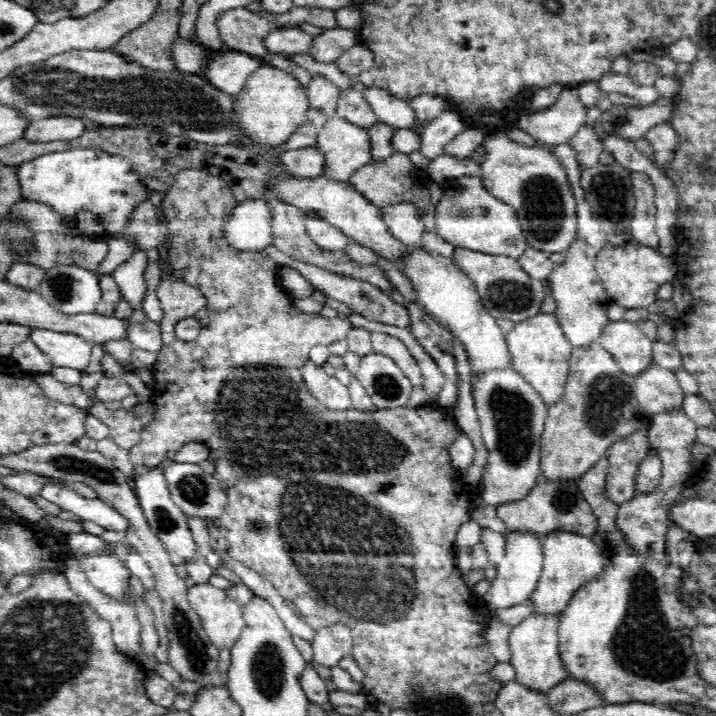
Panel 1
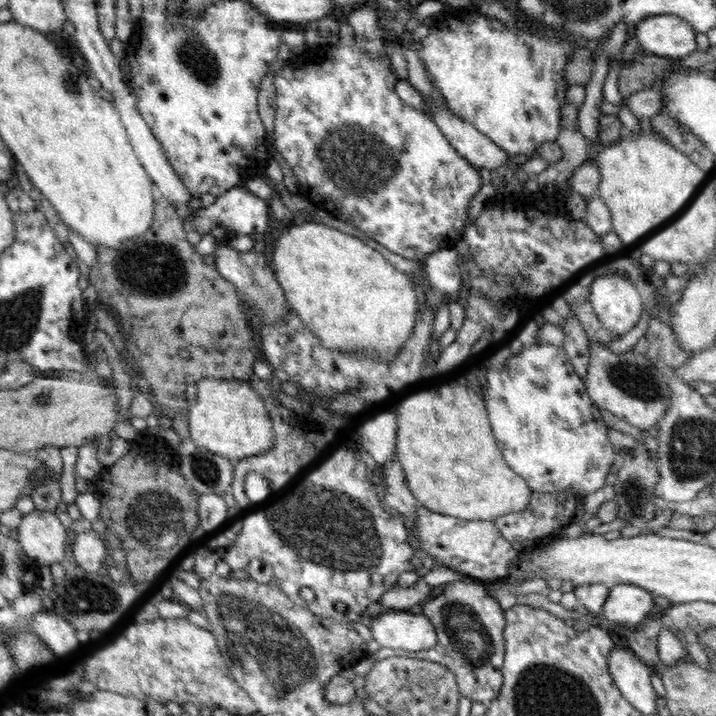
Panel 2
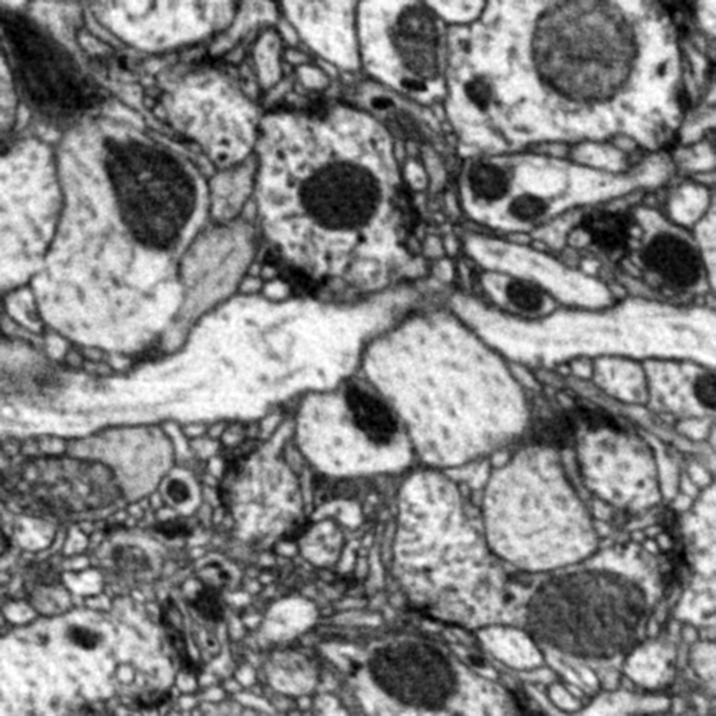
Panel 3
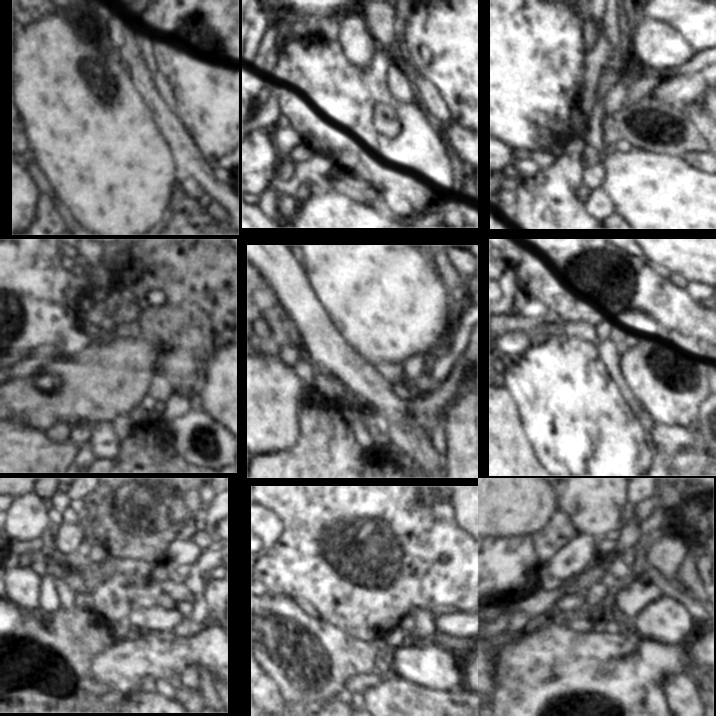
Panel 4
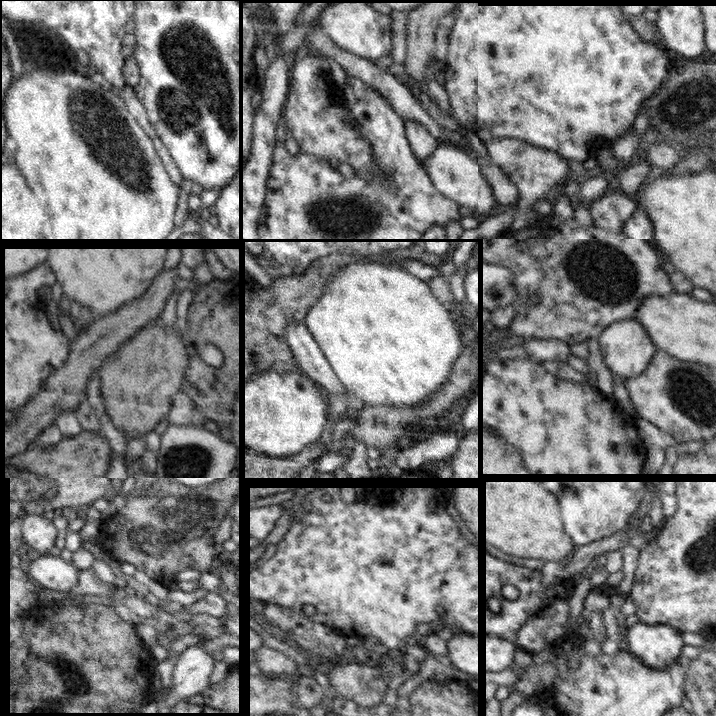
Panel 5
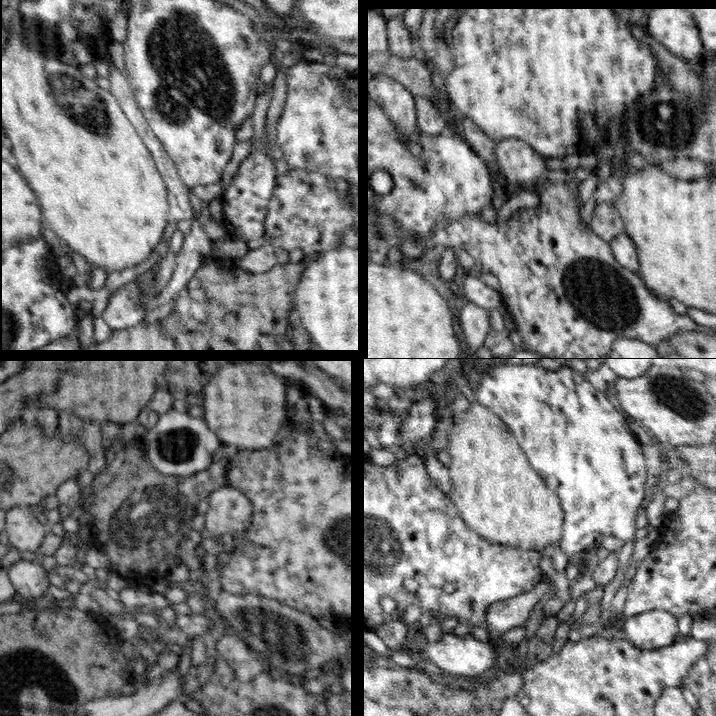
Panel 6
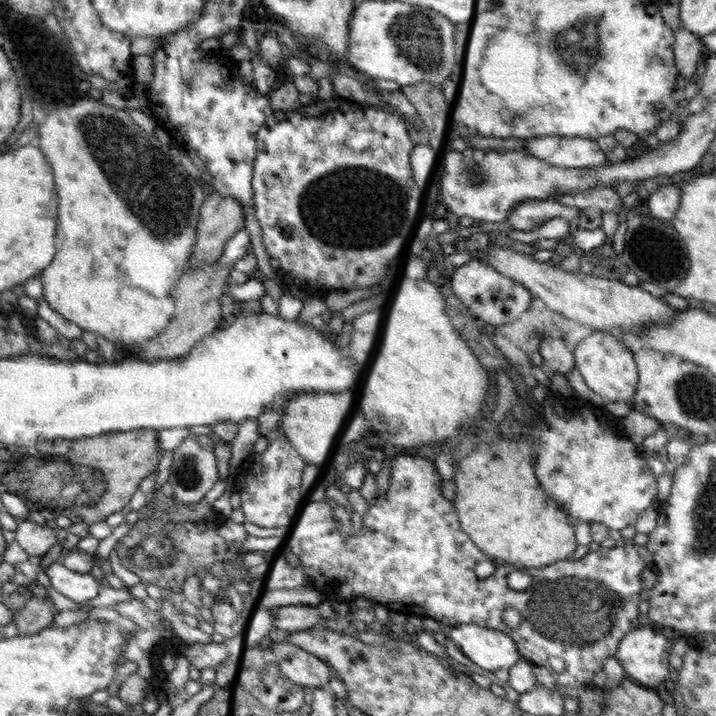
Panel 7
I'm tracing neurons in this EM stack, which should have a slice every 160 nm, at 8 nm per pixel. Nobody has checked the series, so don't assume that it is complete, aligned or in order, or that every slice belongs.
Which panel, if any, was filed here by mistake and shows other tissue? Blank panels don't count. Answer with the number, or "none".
1

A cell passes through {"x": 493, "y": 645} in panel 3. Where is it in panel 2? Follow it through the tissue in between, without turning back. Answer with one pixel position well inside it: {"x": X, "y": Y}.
{"x": 402, "y": 630}

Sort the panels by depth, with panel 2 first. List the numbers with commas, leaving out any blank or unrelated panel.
2, 4, 6, 5, 7, 3

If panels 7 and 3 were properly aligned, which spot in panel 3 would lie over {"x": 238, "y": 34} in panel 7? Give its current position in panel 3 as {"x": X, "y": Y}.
{"x": 239, "y": 25}

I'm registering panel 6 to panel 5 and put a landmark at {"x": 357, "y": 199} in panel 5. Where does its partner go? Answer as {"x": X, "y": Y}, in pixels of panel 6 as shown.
{"x": 372, "y": 211}

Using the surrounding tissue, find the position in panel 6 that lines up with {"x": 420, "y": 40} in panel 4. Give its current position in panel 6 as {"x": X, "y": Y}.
{"x": 449, "y": 54}

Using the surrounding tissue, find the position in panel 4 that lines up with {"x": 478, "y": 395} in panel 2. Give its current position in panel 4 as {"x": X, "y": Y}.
{"x": 516, "y": 389}

